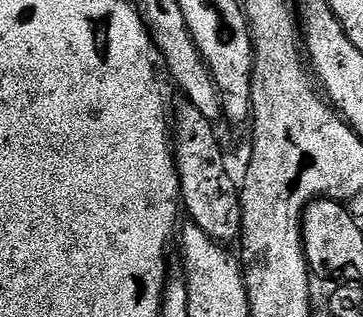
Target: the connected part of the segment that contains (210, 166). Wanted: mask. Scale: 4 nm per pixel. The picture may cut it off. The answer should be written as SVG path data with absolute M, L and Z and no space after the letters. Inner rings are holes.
M182 103L176 117L176 140L173 142L174 159L178 167L178 178L182 184L180 194L184 209L190 212L195 221L197 232L204 233L219 243L237 242L242 228L240 197L236 192L236 181L226 170L222 158L222 145L214 134L215 126L196 107Z

